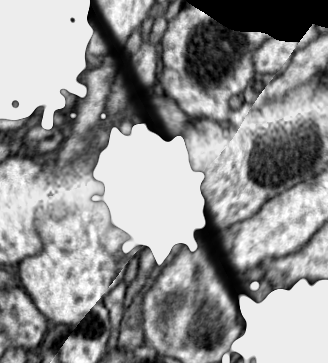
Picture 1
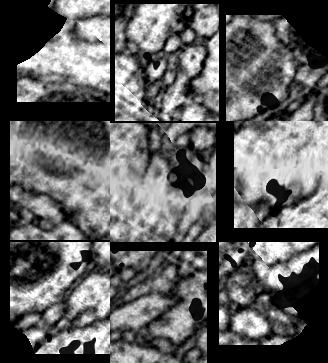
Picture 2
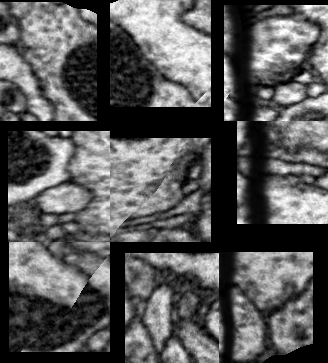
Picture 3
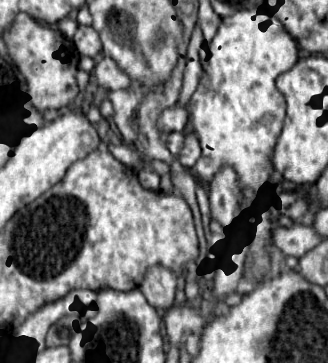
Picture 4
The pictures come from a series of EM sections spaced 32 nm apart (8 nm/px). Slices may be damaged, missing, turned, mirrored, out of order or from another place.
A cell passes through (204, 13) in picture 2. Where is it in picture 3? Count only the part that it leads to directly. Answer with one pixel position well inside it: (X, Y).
(288, 94)

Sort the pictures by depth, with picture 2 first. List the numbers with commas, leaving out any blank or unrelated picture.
2, 1, 4, 3

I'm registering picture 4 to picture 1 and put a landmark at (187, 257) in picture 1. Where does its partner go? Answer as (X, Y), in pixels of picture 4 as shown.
(162, 76)

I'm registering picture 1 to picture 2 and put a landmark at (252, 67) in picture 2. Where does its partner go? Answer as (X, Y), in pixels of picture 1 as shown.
(184, 319)

